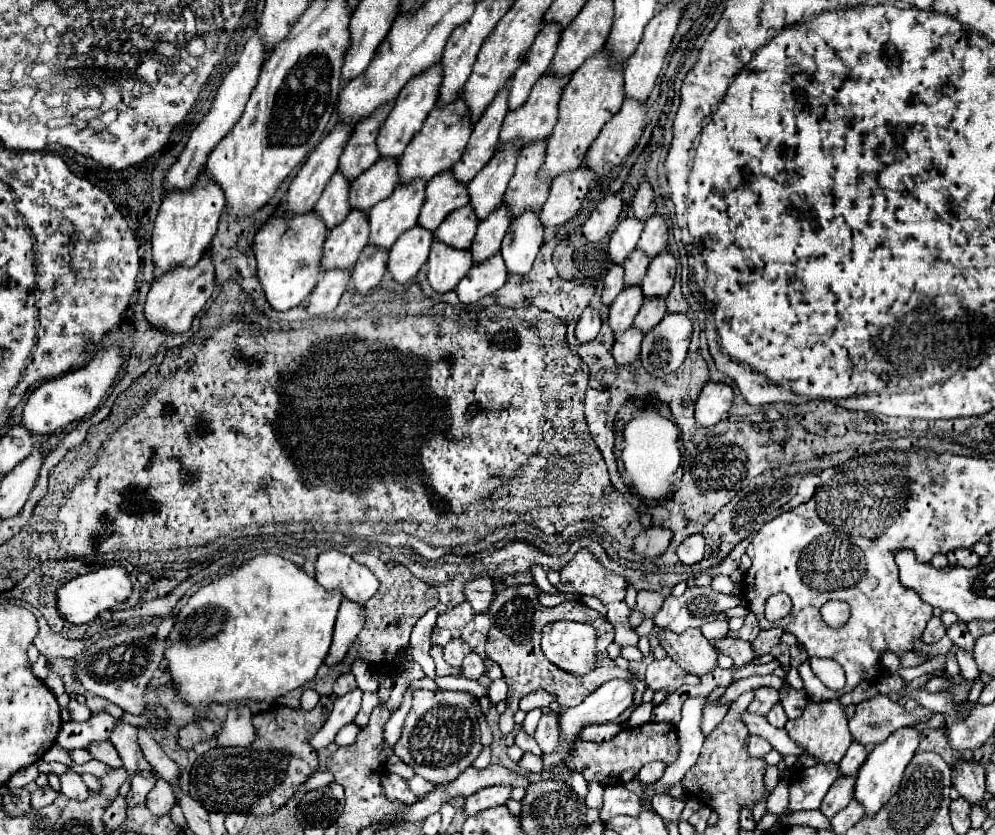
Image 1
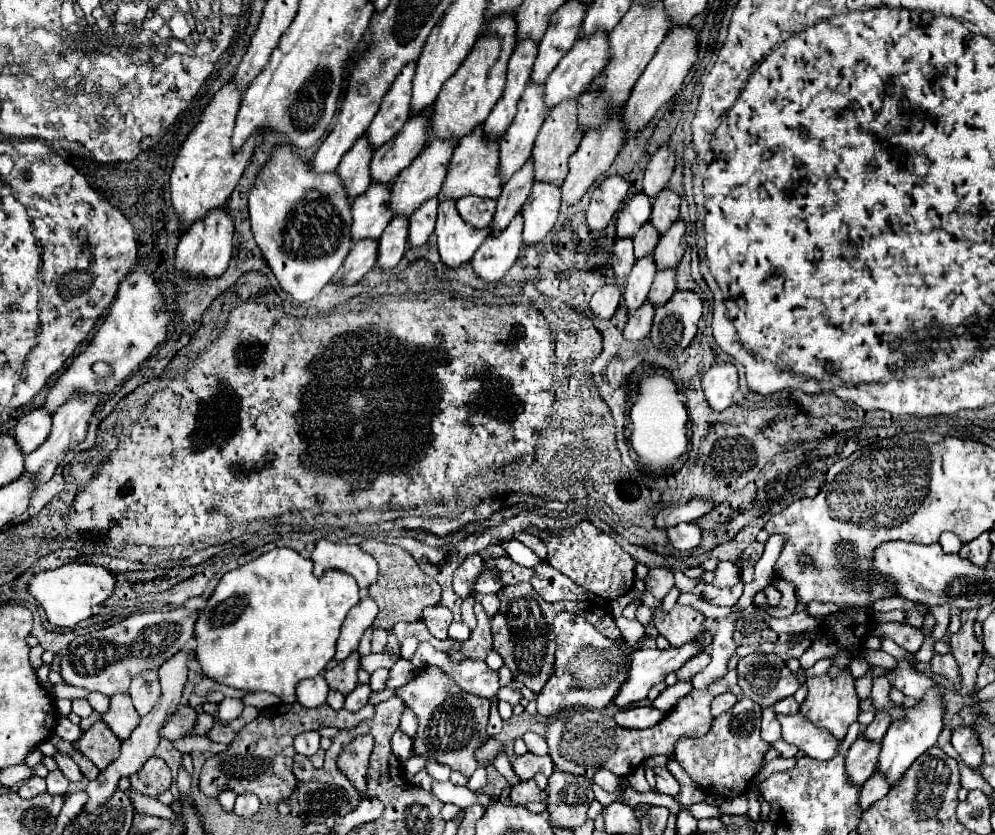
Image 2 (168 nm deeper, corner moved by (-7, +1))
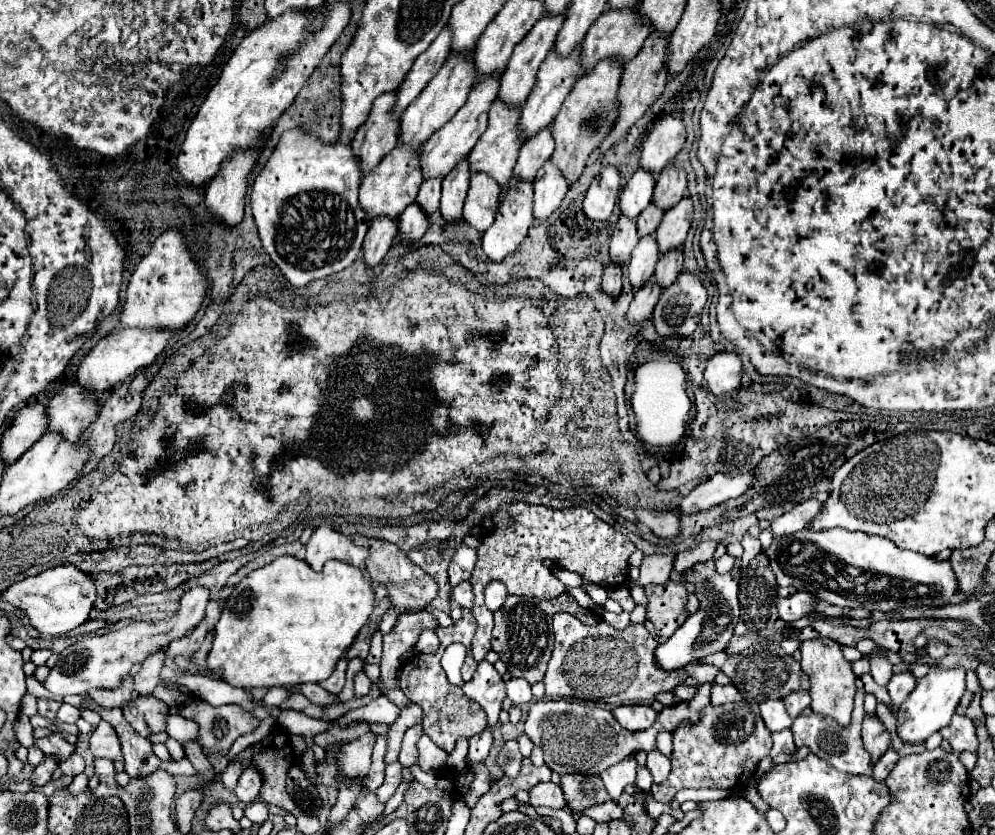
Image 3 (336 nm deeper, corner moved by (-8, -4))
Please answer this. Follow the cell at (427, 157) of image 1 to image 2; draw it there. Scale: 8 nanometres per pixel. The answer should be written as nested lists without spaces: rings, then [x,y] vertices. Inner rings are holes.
[[[503,16],[503,20],[495,20],[491,24],[491,32],[477,40],[469,56],[463,60],[459,70],[445,82],[441,88],[435,110],[433,110],[433,132],[431,138],[463,138],[469,134],[477,124],[483,124],[489,112],[493,110],[495,102],[503,94],[505,88],[505,72],[507,62],[515,50],[515,16]]]

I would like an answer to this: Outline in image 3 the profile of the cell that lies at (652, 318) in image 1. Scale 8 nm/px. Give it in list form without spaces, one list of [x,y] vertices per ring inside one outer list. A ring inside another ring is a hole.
[[[674,249],[672,253],[664,253],[656,265],[656,273],[654,273],[654,281],[662,287],[668,289],[676,277],[682,271],[682,249]]]

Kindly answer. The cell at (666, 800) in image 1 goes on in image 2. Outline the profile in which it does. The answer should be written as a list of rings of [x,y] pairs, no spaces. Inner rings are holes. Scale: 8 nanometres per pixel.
[[[657,766],[657,768],[653,768],[653,772],[655,772],[655,780],[657,780],[657,790],[675,798],[679,794],[679,782],[675,780],[675,776],[665,766]]]

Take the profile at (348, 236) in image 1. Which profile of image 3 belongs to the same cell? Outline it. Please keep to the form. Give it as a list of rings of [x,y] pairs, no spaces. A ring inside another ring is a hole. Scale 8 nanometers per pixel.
[[[392,149],[372,173],[362,177],[360,185],[360,207],[364,209],[366,217],[374,221],[376,217],[394,217],[398,219],[400,213],[416,201],[420,189],[420,165],[416,165],[416,153],[404,153],[404,149]]]

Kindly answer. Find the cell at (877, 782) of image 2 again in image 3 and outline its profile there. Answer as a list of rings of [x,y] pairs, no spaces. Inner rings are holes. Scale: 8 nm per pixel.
[[[888,749],[886,753],[884,753],[884,757],[874,765],[874,771],[872,771],[872,779],[876,779],[876,781],[884,781],[886,777],[888,777],[888,773],[892,771],[892,767],[896,765],[896,761],[898,761],[900,757],[898,757],[898,753],[894,751],[894,749]]]

